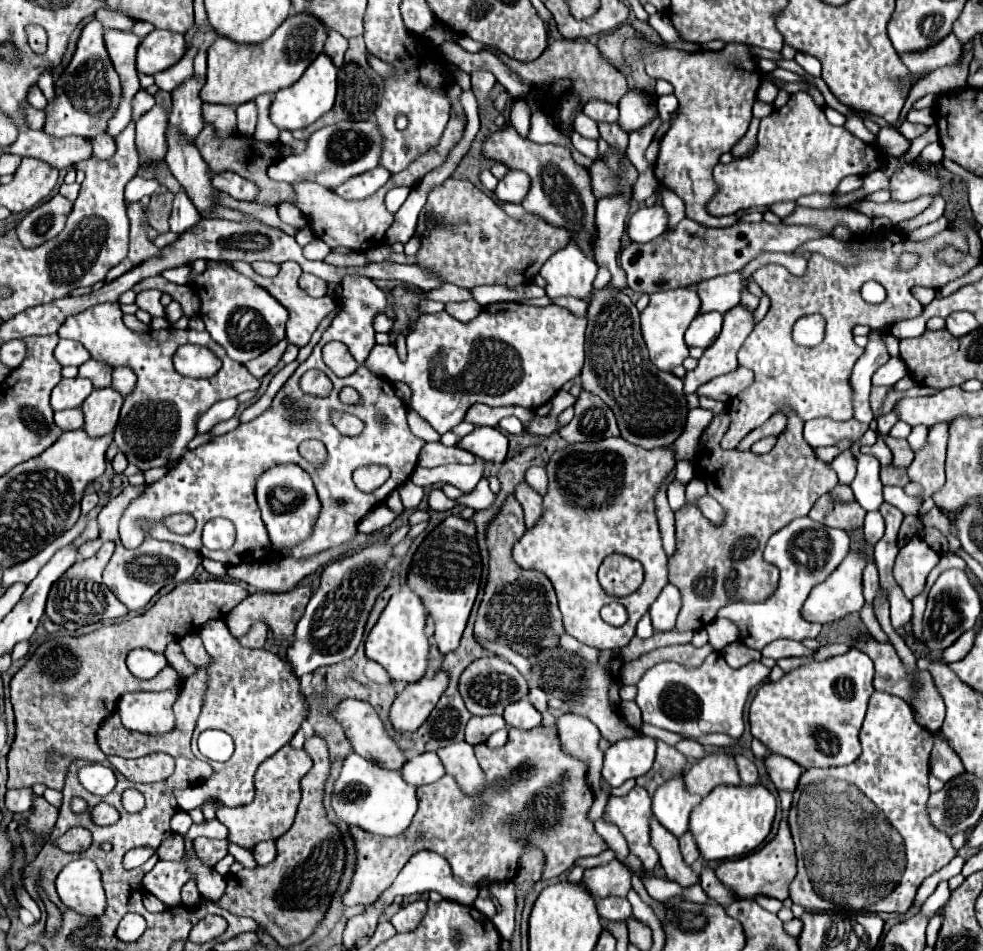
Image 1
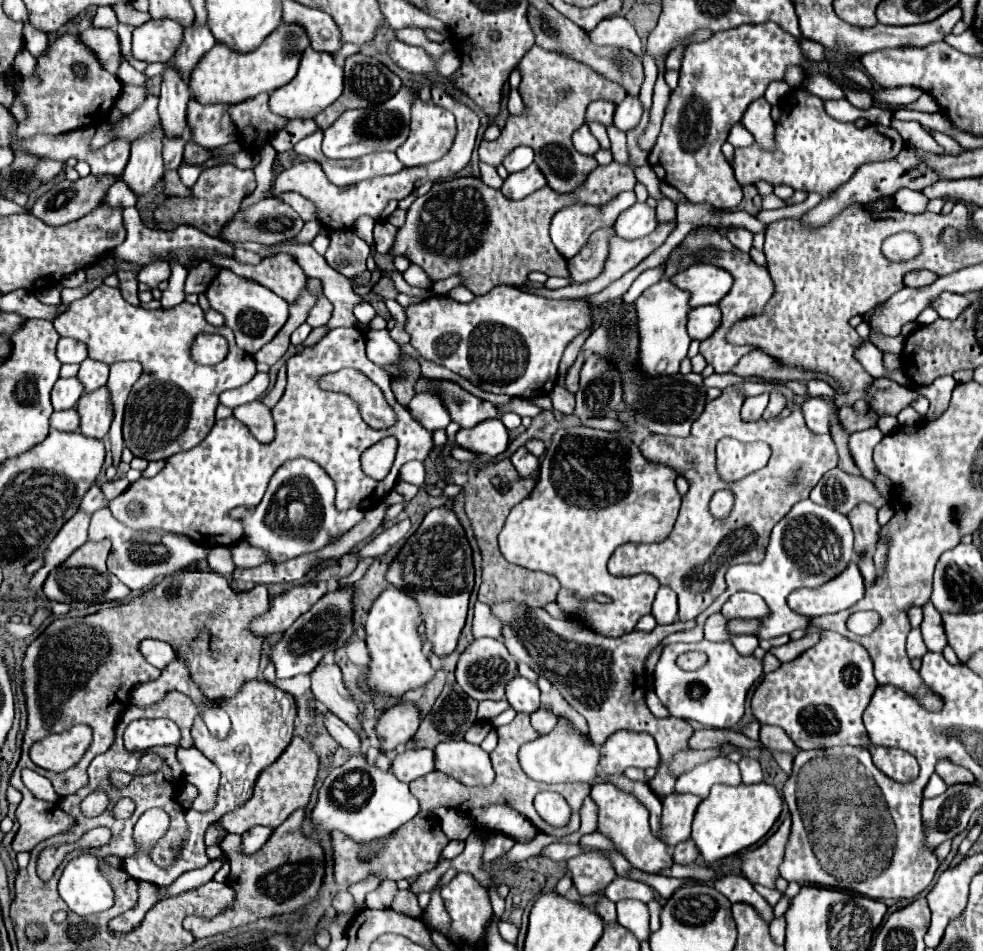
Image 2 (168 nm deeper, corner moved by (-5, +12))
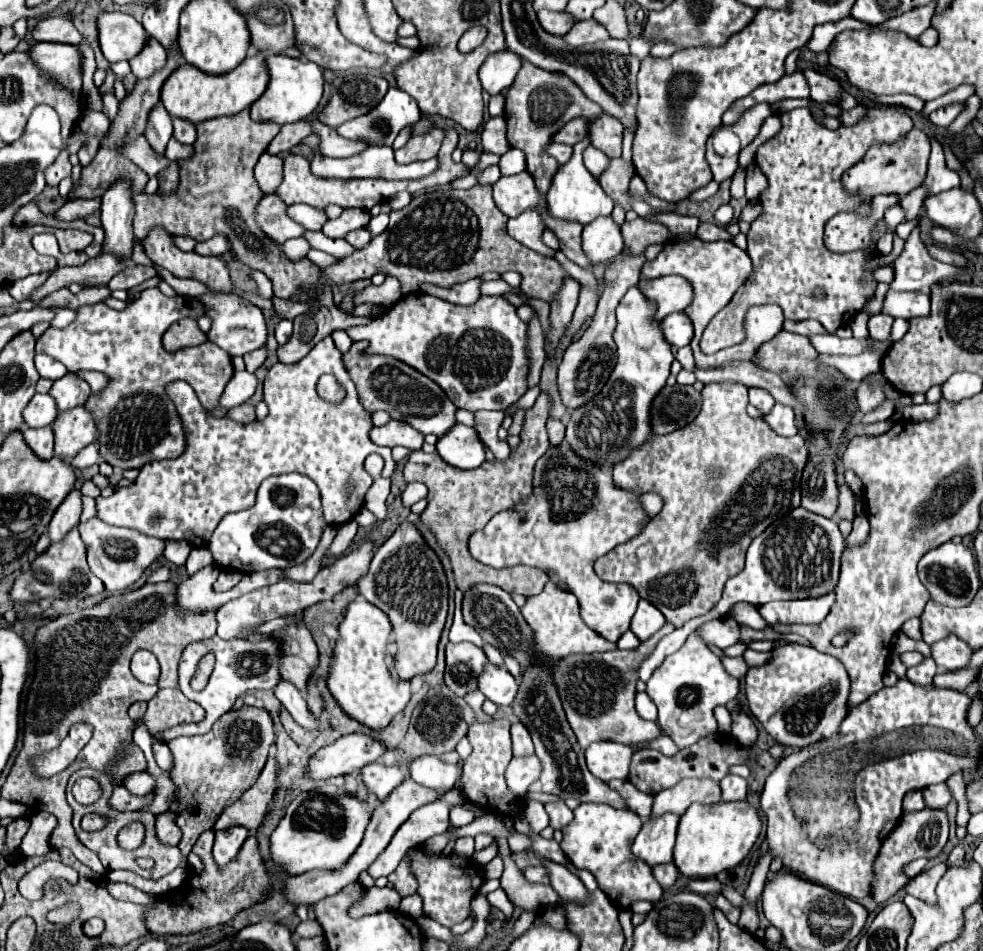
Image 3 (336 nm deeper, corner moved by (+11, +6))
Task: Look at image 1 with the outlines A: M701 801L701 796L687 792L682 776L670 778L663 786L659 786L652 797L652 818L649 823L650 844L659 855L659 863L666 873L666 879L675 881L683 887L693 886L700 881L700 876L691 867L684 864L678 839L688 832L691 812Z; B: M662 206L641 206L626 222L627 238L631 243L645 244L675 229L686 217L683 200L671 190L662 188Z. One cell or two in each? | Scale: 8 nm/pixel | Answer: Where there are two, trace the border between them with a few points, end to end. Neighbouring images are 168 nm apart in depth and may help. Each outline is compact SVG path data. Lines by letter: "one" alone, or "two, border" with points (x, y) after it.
A: two, border (652, 817), (660, 822), (677, 839)
B: two, border (661, 207), (664, 209), (667, 217), (666, 231)

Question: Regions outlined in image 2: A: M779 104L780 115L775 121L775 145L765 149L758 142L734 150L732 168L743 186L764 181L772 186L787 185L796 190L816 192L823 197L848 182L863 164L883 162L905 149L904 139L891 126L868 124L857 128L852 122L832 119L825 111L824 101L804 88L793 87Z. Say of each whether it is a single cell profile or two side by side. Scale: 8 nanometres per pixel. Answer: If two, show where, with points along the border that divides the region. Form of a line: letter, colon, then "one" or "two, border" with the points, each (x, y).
A: one

